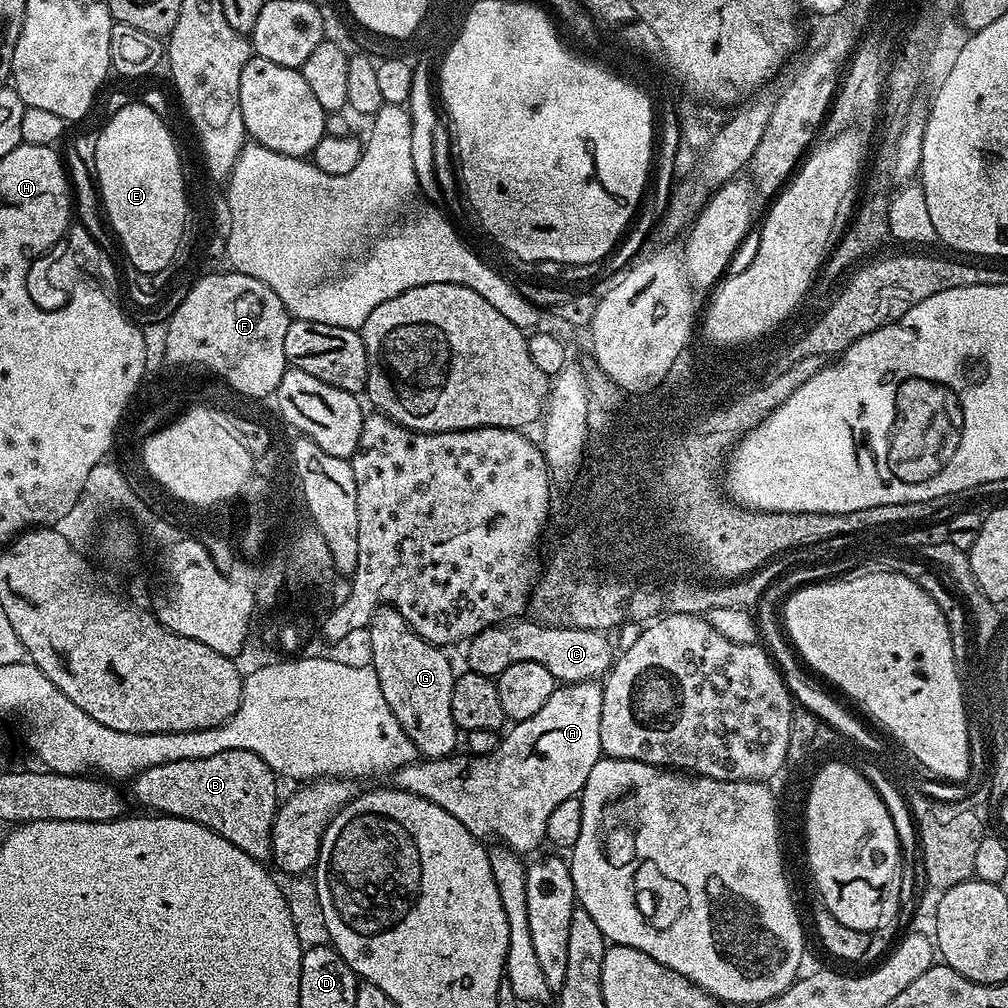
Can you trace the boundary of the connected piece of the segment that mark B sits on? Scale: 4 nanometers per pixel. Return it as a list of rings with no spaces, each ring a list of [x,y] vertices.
[[[222,750],[210,758],[190,758],[186,762],[166,762],[162,766],[150,766],[150,770],[137,772],[130,781],[132,796],[141,804],[141,809],[161,816],[177,816],[190,822],[198,822],[214,834],[222,834],[226,842],[234,842],[238,850],[250,854],[250,858],[264,862],[272,854],[272,823],[276,817],[278,795],[276,796],[276,773],[250,750]]]

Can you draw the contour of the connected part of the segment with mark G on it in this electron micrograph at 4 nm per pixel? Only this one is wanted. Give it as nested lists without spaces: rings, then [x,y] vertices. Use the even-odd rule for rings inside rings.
[[[381,606],[372,615],[366,629],[368,648],[372,651],[370,667],[378,674],[382,698],[390,706],[394,718],[406,730],[417,753],[429,760],[451,756],[457,751],[458,729],[450,710],[450,694],[454,675],[447,654],[437,645],[429,644],[391,606]]]

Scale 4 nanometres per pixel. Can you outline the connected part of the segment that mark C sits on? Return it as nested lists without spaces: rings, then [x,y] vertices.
[[[531,618],[506,620],[503,624],[495,624],[482,630],[468,641],[469,671],[495,678],[502,674],[502,670],[506,670],[506,666],[514,666],[514,662],[538,662],[538,666],[546,666],[546,670],[550,670],[550,674],[558,682],[577,684],[583,680],[599,681],[607,676],[614,663],[614,644],[607,638],[609,637],[603,631],[594,629],[557,628],[539,624]]]

